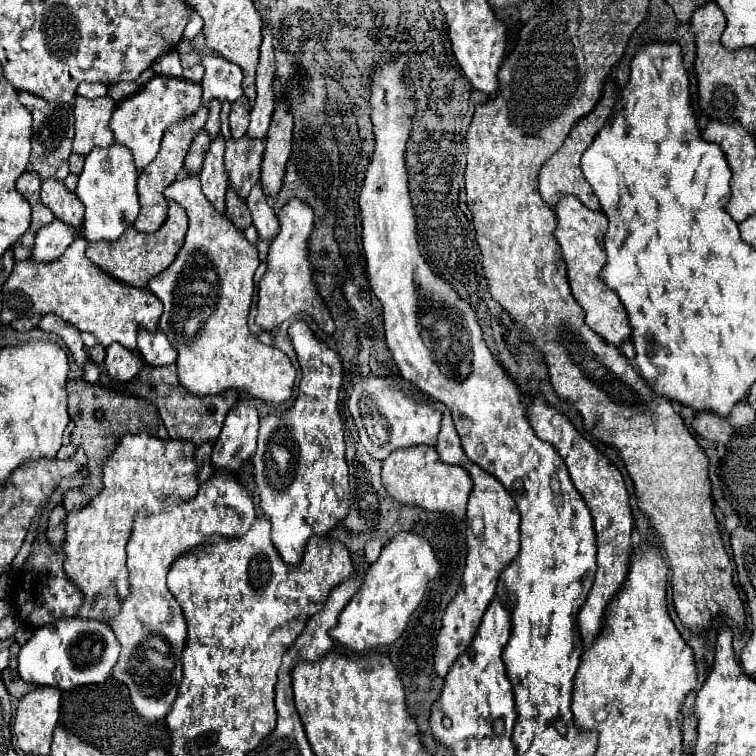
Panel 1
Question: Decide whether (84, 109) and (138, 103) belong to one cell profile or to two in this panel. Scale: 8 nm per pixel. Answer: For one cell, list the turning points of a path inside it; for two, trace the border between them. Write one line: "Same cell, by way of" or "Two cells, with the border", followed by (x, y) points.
Two cells, with the border (114, 141), (114, 130), (112, 129), (112, 127), (110, 127), (110, 119), (112, 118), (113, 112), (115, 111), (117, 104)

